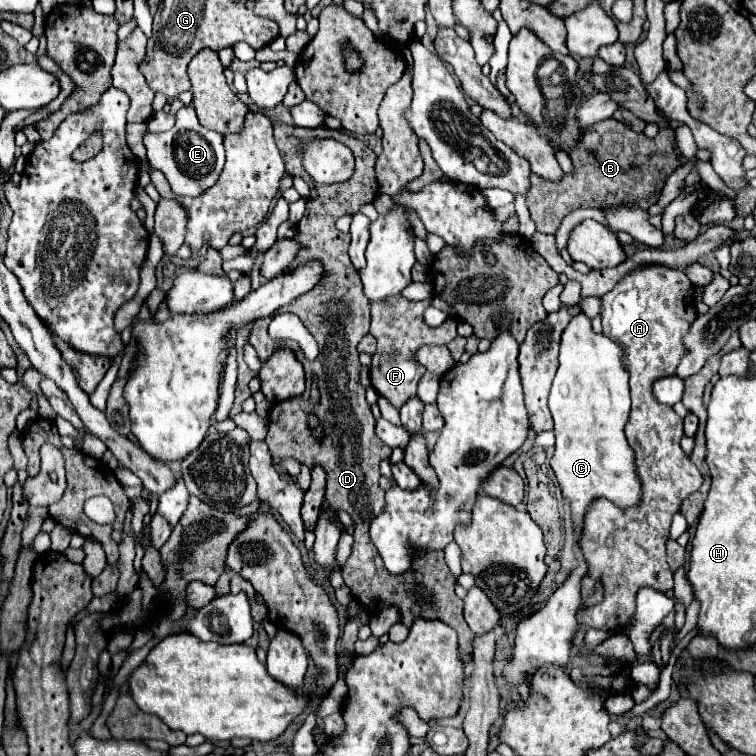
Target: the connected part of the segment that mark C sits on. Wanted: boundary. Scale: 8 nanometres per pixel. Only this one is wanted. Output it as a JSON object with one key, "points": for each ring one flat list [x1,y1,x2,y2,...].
{"points":[[585,313,575,315,563,331,561,349,559,349,559,369,553,379,549,409,555,421,555,453,551,459,551,467,561,483,563,495,571,499,575,533,581,533,583,515,593,497,607,497,609,501,631,507,641,499,641,483,633,471,633,451,625,439,625,423,629,419,631,399,629,399,629,371,623,365,623,349,603,333,595,333,591,327,591,319]]}

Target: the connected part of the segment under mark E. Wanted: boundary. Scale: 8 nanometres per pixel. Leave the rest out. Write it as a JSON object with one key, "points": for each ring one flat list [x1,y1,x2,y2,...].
{"points":[[181,107,175,115,175,125,165,133,145,135,143,145,147,149,147,161,153,169,159,169,171,189,177,195,201,195,205,189,209,189,221,175,223,163,225,163,225,151,223,151,223,137,215,131,209,131,199,125,195,109,193,107]]}

